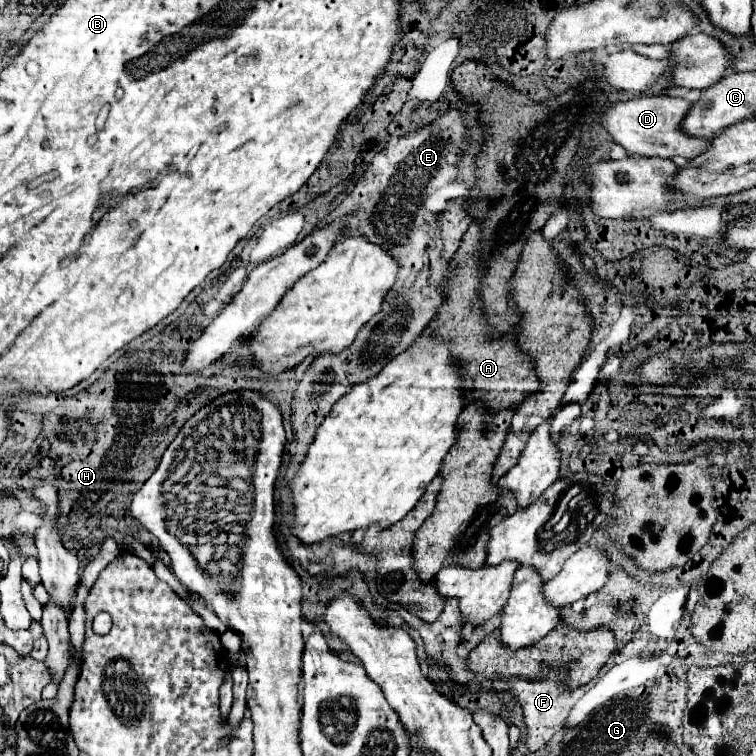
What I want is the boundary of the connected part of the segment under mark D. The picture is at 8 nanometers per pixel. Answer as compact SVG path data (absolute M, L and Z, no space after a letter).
M641 96L627 102L607 104L601 116L601 126L609 132L609 136L625 148L629 156L659 156L659 158L695 158L701 154L709 142L703 138L687 136L679 130L681 120L685 118L691 102L685 98L669 98L669 96Z

